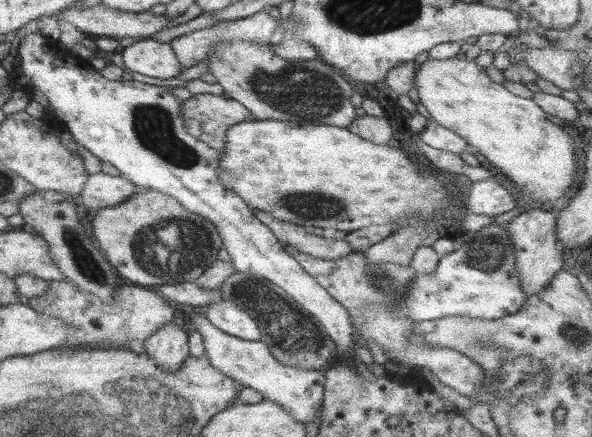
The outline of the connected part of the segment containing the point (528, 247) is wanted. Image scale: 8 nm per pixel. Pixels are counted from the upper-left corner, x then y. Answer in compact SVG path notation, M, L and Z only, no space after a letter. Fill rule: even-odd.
M535 208L513 217L505 225L515 249L515 272L528 298L543 292L553 276L563 269L561 246L556 235L556 218L551 209Z

